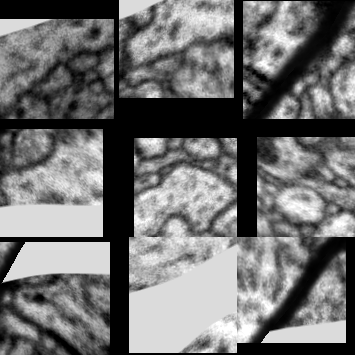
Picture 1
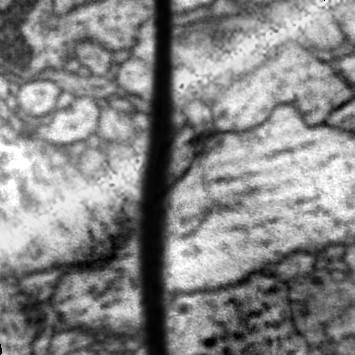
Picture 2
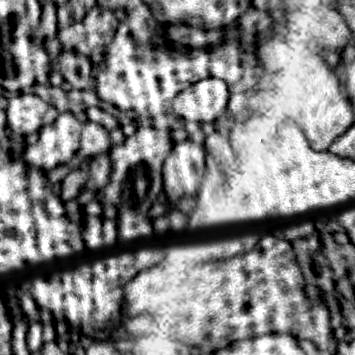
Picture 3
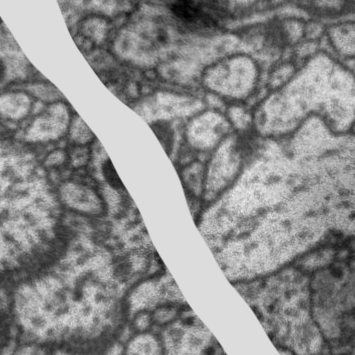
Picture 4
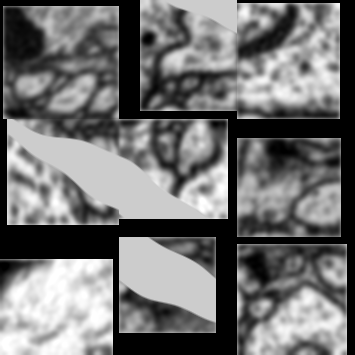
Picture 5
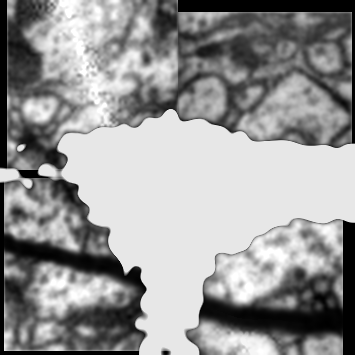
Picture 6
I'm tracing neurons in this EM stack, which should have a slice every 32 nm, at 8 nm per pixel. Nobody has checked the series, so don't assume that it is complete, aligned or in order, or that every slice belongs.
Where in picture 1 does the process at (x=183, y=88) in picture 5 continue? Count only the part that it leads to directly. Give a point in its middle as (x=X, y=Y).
(x=168, y=65)

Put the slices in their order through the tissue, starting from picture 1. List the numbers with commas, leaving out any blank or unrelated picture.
1, 3, 2, 4, 6, 5

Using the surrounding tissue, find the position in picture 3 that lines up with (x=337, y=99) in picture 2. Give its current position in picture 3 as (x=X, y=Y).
(x=339, y=125)

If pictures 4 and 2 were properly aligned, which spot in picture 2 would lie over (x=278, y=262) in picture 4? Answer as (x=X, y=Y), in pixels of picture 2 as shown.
(x=244, y=270)

